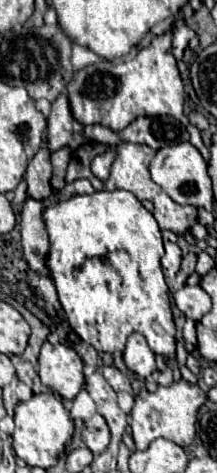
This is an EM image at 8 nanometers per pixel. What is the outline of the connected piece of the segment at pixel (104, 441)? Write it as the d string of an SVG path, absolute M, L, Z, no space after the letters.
M94 415L92 419L88 419L84 423L84 429L82 429L82 441L88 445L88 449L98 455L102 453L108 443L110 443L110 429L108 429L108 423L102 415Z

